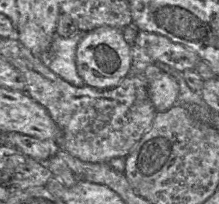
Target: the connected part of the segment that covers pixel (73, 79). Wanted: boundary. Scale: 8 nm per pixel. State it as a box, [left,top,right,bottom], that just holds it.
[41,32,85,86]

